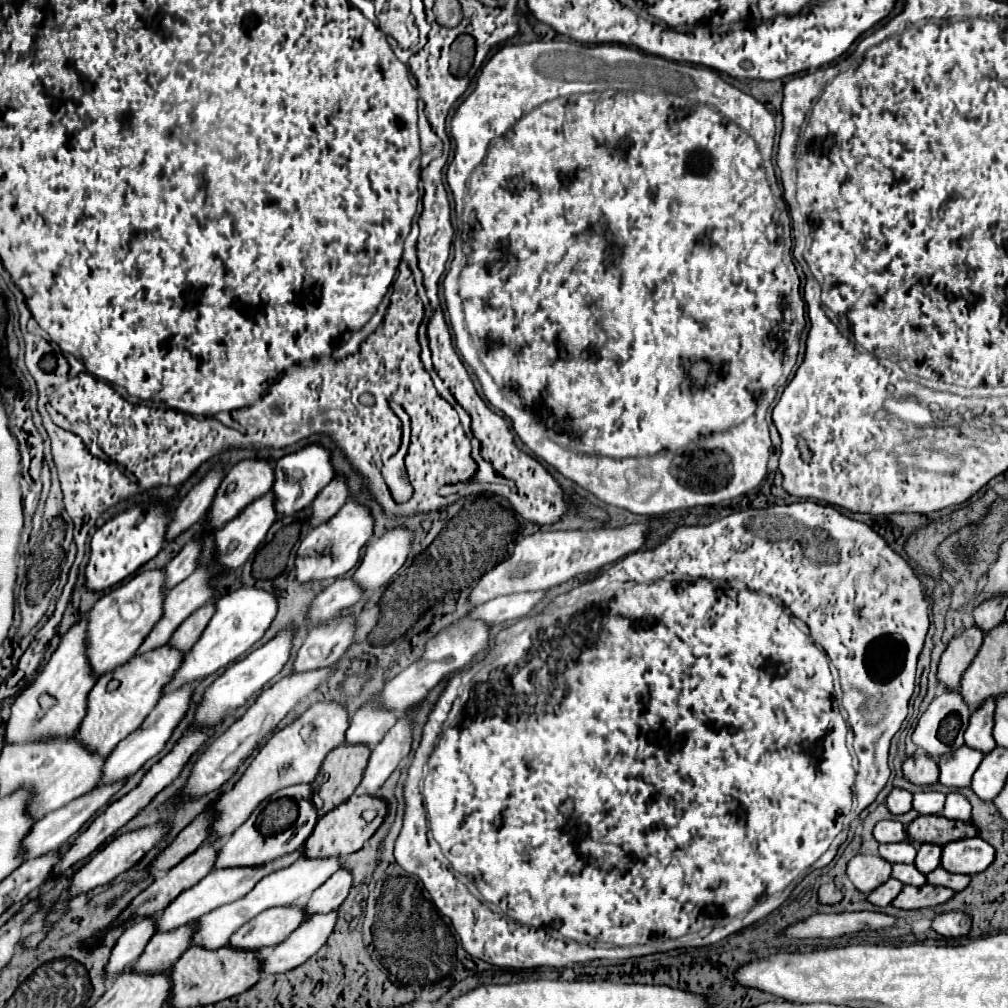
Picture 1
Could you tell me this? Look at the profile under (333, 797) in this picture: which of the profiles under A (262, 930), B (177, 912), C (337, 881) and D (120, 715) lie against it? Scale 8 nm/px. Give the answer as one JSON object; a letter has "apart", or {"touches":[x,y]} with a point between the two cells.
{"A":"apart","B":"apart","C":"apart","D":"apart"}

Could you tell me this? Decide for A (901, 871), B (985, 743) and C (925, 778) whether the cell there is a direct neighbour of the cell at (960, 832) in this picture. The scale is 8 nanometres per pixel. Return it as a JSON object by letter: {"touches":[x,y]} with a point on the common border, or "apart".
{"A":"apart","B":"apart","C":"apart"}

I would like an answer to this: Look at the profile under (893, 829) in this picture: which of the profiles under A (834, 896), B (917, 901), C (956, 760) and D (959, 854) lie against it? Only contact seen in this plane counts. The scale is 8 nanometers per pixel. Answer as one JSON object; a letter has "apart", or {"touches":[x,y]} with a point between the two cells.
{"A":"apart","B":"apart","C":"apart","D":"apart"}

